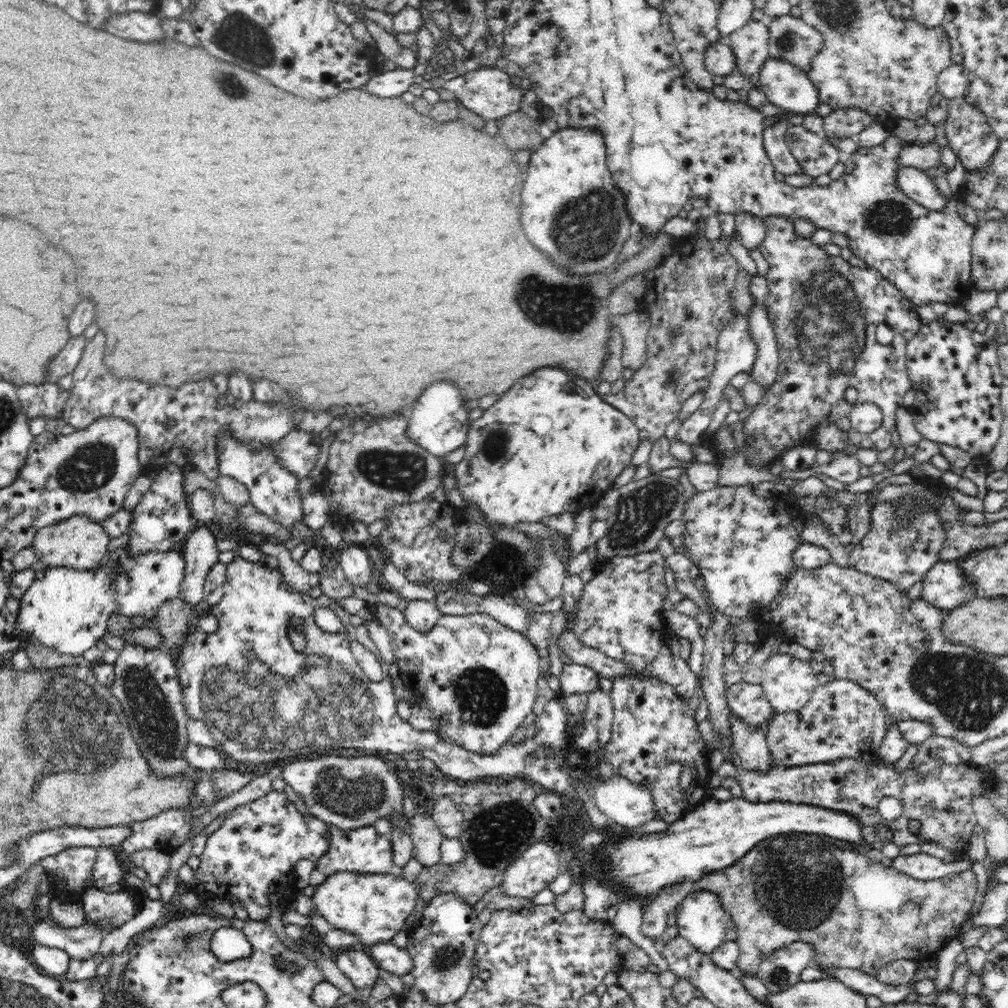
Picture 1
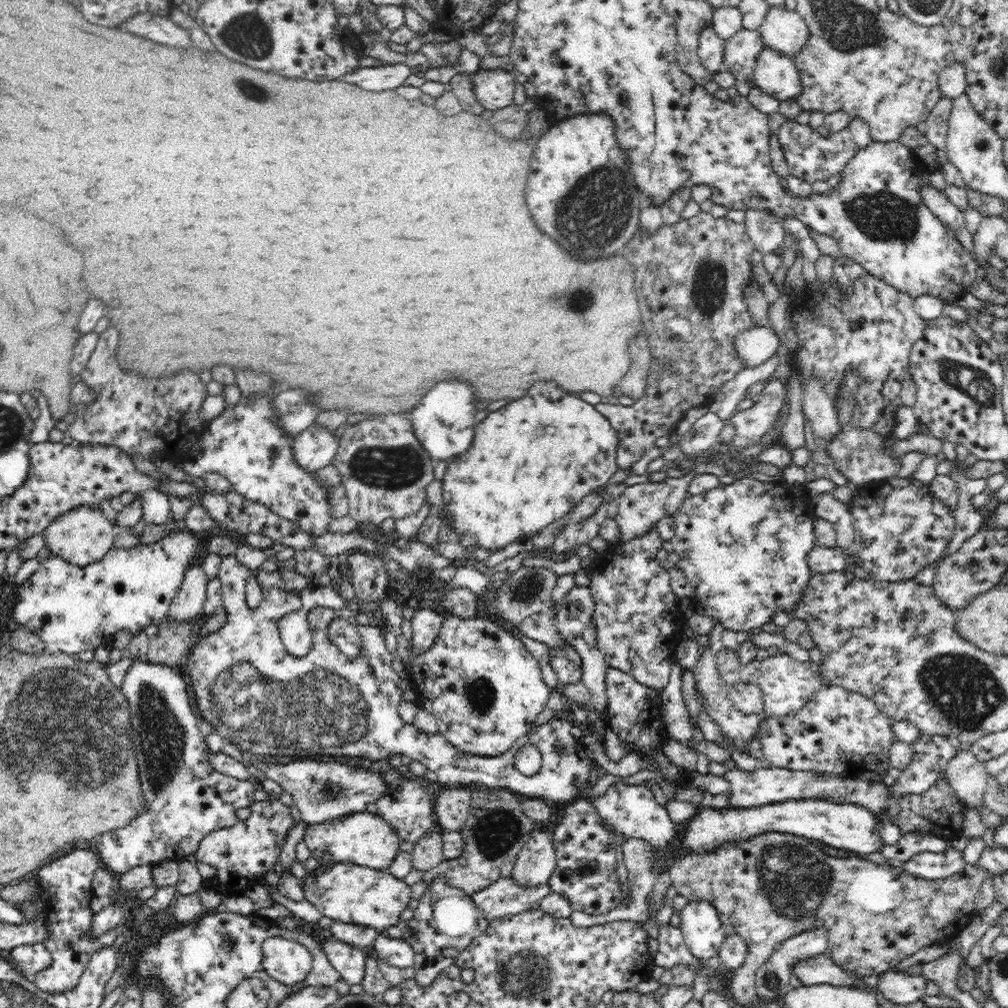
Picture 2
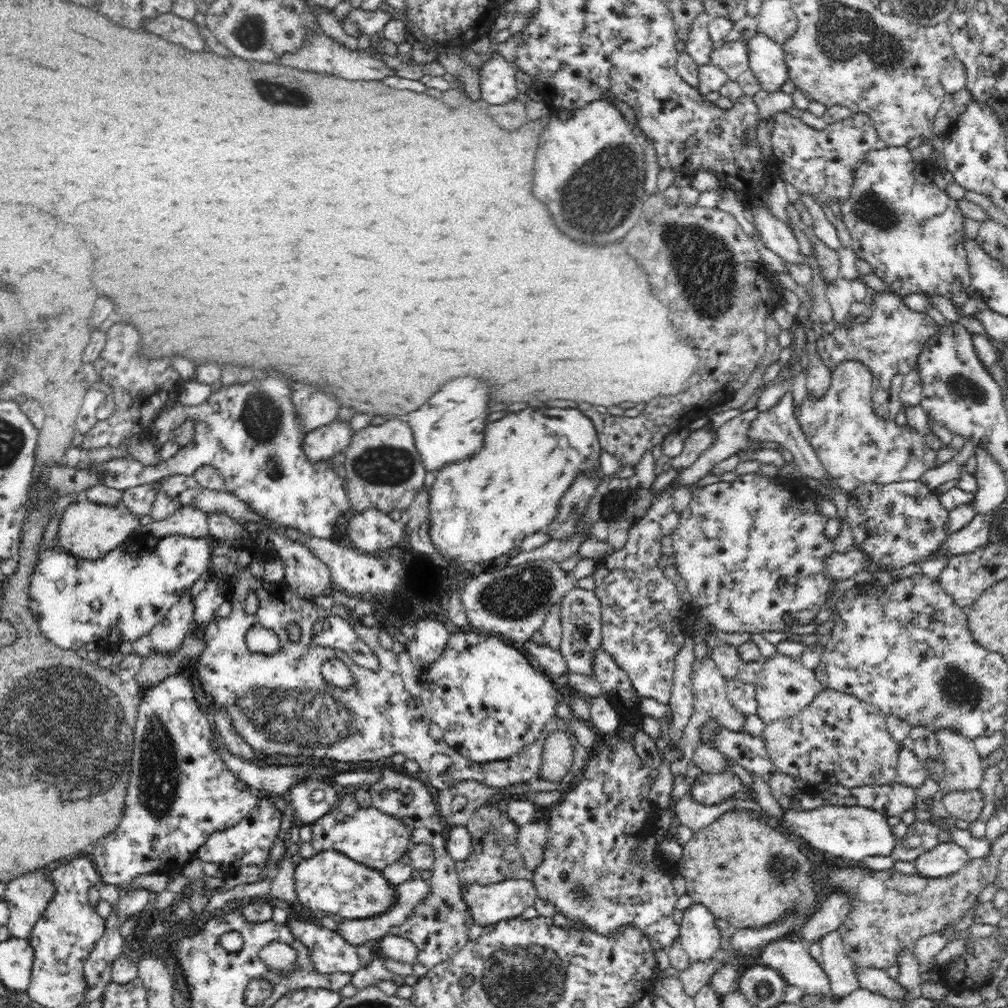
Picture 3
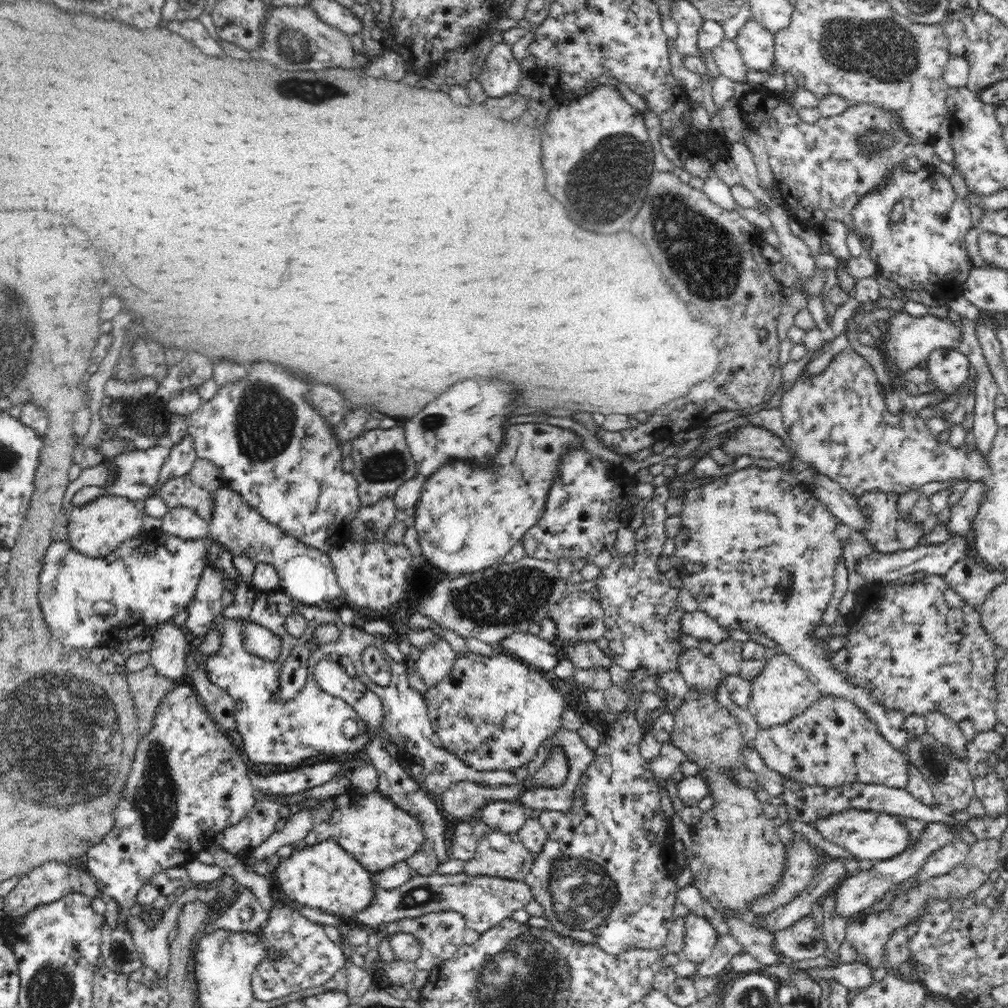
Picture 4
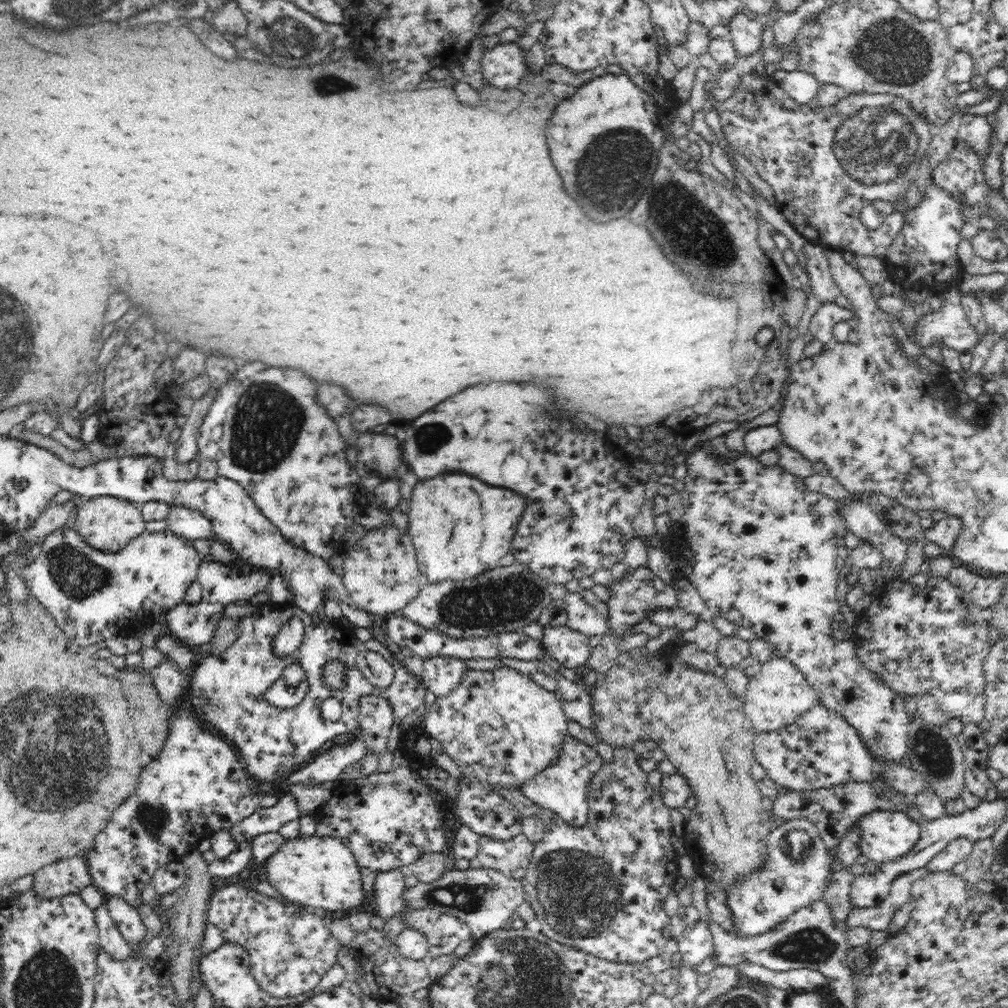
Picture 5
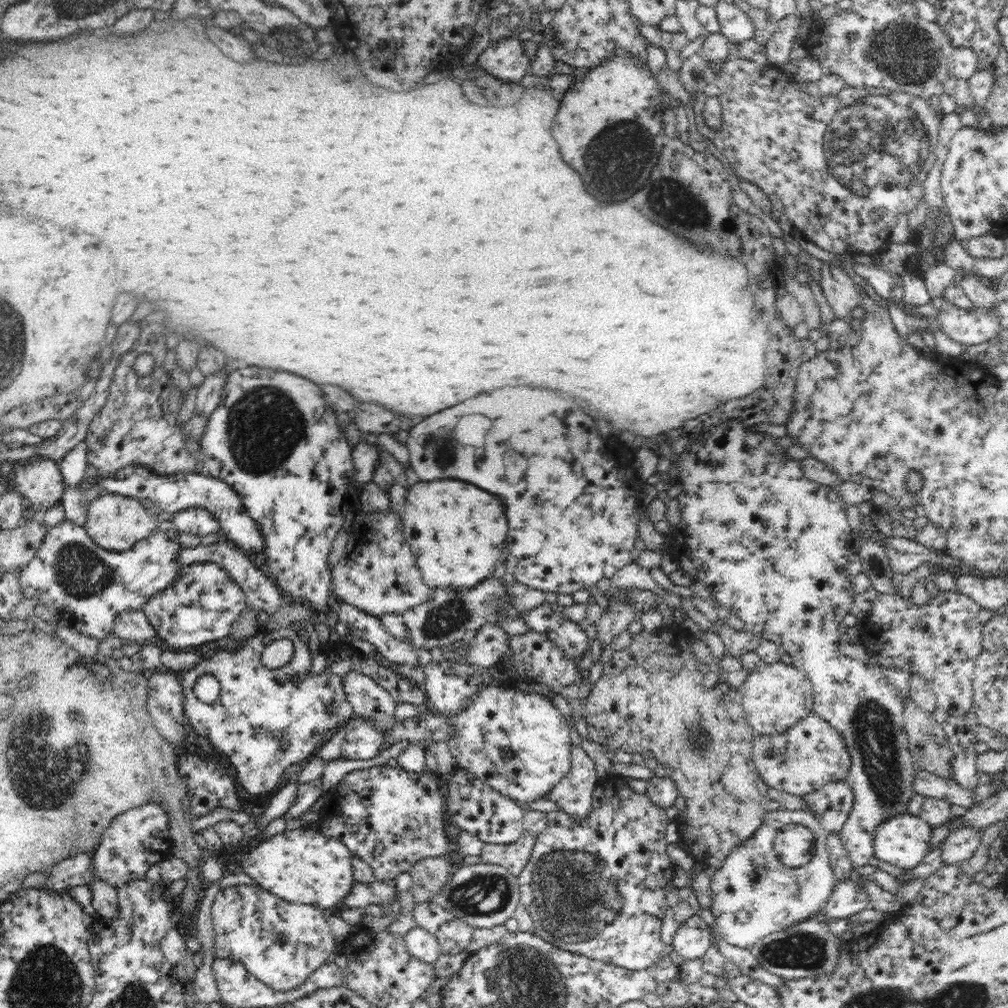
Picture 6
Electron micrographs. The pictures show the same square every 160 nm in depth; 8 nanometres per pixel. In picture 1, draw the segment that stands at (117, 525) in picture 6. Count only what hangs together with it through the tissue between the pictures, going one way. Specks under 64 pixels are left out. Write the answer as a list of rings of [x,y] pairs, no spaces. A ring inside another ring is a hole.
[[[74,514],[66,521],[46,526],[38,530],[34,536],[33,544],[37,558],[44,562],[45,566],[67,566],[78,570],[90,570],[102,562],[104,554],[110,545],[110,535],[104,531],[102,524],[84,516]]]

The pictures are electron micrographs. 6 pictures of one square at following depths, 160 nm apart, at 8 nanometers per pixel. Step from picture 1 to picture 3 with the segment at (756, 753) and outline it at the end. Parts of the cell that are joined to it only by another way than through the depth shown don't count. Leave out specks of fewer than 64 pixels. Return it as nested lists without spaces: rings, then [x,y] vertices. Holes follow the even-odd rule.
[[[705,656],[702,659],[694,660],[690,680],[692,681],[692,696],[694,697],[693,713],[684,729],[684,736],[680,739],[680,750],[682,755],[680,755],[678,760],[674,760],[668,764],[673,775],[688,774],[688,764],[692,761],[695,750],[700,744],[698,737],[698,728],[700,728],[700,724],[705,723],[708,718],[713,718],[713,720],[720,723],[725,729],[738,732],[742,731],[746,720],[746,715],[736,710],[732,704],[730,704],[727,697],[728,681],[720,672],[720,669],[716,666],[711,656]]]

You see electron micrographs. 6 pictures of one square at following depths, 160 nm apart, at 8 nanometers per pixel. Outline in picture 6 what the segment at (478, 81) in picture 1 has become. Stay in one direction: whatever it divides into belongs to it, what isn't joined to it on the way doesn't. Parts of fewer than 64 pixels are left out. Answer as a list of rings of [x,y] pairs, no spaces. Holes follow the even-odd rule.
[[[517,36],[494,43],[476,61],[476,66],[488,74],[510,83],[519,83],[528,73],[530,59],[523,51]]]

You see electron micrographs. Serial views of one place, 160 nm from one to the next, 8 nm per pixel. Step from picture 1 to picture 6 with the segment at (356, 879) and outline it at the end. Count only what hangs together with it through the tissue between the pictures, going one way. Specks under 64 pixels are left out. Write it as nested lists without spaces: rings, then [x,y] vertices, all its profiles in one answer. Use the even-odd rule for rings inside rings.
[[[317,828],[284,829],[270,838],[265,837],[252,850],[240,854],[238,862],[241,872],[246,873],[264,890],[276,894],[278,898],[288,902],[299,902],[322,908],[330,908],[342,901],[350,892],[354,880],[352,872],[352,856],[348,847],[339,840],[328,838]]]

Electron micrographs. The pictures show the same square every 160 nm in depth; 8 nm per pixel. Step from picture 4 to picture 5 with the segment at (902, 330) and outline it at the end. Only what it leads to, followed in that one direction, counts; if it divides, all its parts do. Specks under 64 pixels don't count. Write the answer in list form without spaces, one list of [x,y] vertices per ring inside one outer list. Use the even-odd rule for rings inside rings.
[[[962,285],[949,287],[942,306],[937,311],[931,310],[917,319],[917,344],[921,347],[933,343],[945,344],[960,353],[970,351],[978,344],[978,331],[966,317],[960,303],[963,293]]]

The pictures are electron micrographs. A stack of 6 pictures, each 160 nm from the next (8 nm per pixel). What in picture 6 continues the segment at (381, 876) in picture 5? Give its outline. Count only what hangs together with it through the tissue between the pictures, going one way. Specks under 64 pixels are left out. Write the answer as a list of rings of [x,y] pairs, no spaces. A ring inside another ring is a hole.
[[[393,880],[372,881],[369,883],[355,881],[350,892],[342,898],[347,908],[368,907],[370,904],[391,904],[396,898],[396,884]]]

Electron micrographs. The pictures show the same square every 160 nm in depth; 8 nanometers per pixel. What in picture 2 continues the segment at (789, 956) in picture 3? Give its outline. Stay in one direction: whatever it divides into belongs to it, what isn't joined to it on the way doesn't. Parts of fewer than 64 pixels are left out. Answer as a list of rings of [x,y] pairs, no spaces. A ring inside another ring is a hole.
[[[824,953],[796,962],[793,967],[793,975],[801,981],[802,986],[828,984],[838,987],[865,987],[864,982],[857,982],[855,978],[851,978]]]

